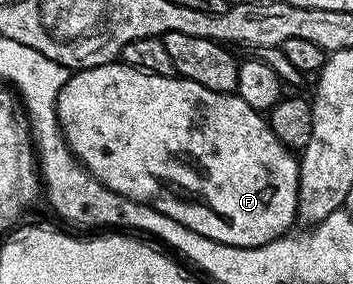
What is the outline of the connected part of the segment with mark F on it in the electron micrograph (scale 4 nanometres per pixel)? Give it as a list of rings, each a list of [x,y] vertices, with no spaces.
[[[114,62],[74,71],[57,99],[57,117],[67,146],[98,182],[110,188],[115,194],[126,196],[140,204],[149,204],[152,208],[158,208],[163,214],[187,226],[187,230],[195,230],[195,234],[203,234],[203,238],[211,238],[227,246],[254,248],[286,235],[292,229],[289,227],[292,226],[293,220],[298,219],[297,195],[301,173],[298,157],[290,149],[285,148],[283,142],[279,142],[279,138],[275,138],[268,119],[262,113],[247,106],[247,102],[243,102],[241,96],[232,92],[207,90],[207,86],[199,86],[199,82],[182,80],[173,76],[147,74],[143,70],[135,70],[126,64]]]

